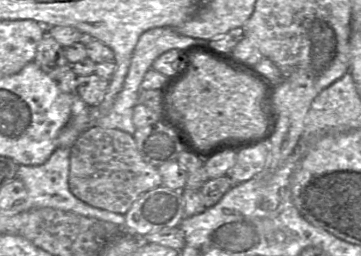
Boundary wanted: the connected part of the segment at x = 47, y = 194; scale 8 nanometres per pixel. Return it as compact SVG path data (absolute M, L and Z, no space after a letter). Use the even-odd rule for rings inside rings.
M58 147L41 165L19 166L16 179L21 180L27 190L27 210L49 207L111 222L124 228L125 215L93 207L71 192L69 188L70 154L71 148Z

